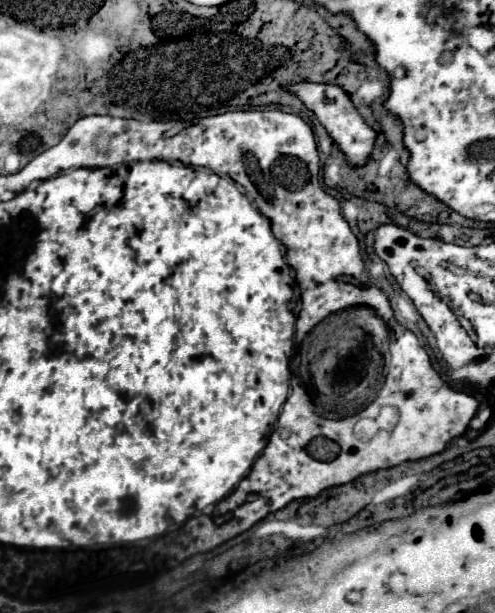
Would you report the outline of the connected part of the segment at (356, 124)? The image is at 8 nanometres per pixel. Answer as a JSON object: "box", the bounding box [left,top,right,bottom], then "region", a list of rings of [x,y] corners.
{"box":[287,82,375,166],"region":[[[291,82],[287,86],[287,90],[291,94],[295,94],[305,104],[305,108],[309,108],[317,116],[317,120],[325,126],[329,136],[339,144],[339,148],[345,152],[347,160],[353,166],[365,164],[367,156],[373,150],[375,132],[363,122],[363,118],[359,116],[359,112],[351,104],[349,96],[339,86],[333,86],[333,84],[313,84],[313,82]]]}

